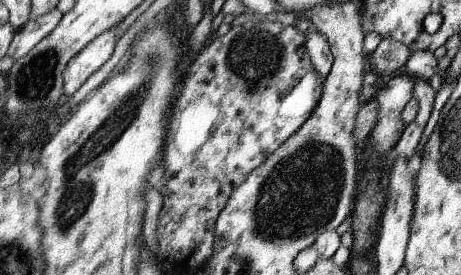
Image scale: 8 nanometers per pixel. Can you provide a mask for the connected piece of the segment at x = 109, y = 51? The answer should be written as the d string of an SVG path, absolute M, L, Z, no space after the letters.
M117 28L111 29L91 42L89 47L84 48L83 52L70 62L70 66L66 70L64 100L77 94L83 88L83 84L113 58L117 44L119 44L119 38Z

